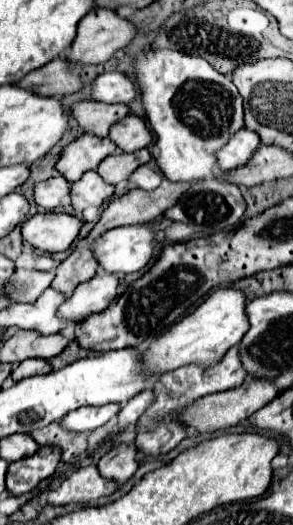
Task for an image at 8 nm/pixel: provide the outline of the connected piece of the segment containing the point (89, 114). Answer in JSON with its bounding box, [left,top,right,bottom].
[73,102,133,138]

